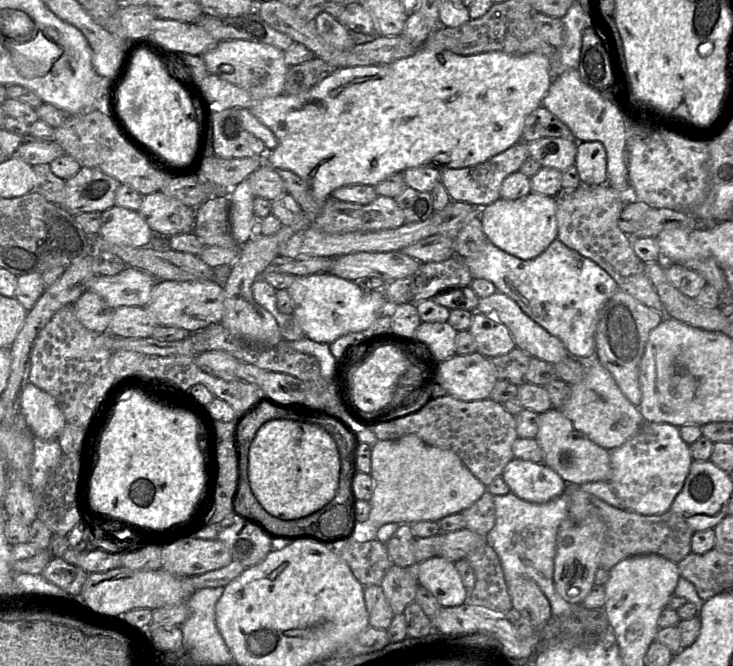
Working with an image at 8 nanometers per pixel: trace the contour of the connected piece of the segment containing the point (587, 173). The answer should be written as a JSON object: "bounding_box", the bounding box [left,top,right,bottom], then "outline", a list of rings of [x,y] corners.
{"bounding_box":[574,142,607,185],"outline":[[[578,142],[574,165],[582,184],[604,185],[607,183],[607,154],[602,143]]]}

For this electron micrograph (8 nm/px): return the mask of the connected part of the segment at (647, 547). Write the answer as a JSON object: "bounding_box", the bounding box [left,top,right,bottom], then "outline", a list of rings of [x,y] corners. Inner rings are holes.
{"bounding_box":[563,485,694,569],"outline":[[[567,485],[563,493],[568,498],[569,517],[576,523],[588,517],[597,517],[605,525],[605,537],[600,568],[612,569],[620,561],[638,555],[657,554],[679,563],[691,553],[694,530],[678,514],[668,511],[661,515],[640,515],[627,509],[618,509],[579,487]]]}

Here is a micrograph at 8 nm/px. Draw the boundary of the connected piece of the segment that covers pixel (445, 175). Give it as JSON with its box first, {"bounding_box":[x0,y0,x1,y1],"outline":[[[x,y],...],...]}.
{"bounding_box":[441,141,530,208],"outline":[[[520,141],[483,163],[464,168],[443,170],[441,181],[451,200],[466,202],[478,208],[483,208],[501,197],[501,186],[504,179],[511,173],[518,171],[528,157],[530,157],[528,144]]]}

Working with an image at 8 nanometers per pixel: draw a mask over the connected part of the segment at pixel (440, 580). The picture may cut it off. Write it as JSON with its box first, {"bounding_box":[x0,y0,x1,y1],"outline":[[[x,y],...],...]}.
{"bounding_box":[415,556,468,607],"outline":[[[434,556],[418,563],[415,575],[418,584],[427,588],[442,607],[467,603],[468,591],[453,561]]]}

